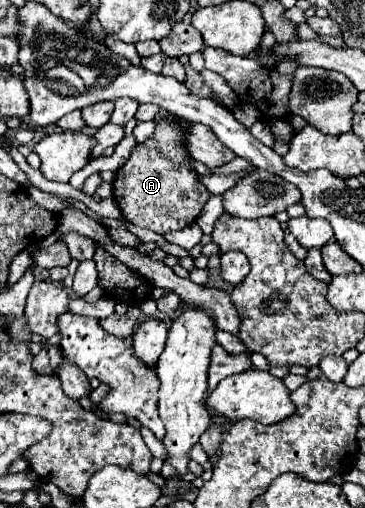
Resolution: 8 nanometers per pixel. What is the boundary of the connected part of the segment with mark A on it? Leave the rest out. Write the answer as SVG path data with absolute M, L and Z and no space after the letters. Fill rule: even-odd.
M160 112L154 122L154 134L136 144L126 164L116 172L116 180L112 182L112 198L132 224L148 228L156 234L166 234L190 226L210 198L210 192L202 186L202 182L198 182L194 160L186 154L186 146L182 146L186 122L170 112ZM166 118L174 118L174 122L166 122Z

